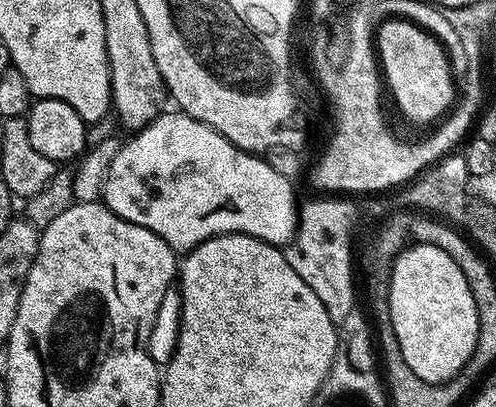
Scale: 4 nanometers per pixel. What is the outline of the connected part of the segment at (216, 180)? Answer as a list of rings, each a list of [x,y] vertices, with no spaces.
[[[162,111],[161,114],[145,125],[142,129],[136,130],[133,137],[122,144],[115,159],[111,162],[110,171],[107,173],[106,185],[103,194],[103,203],[119,219],[127,219],[139,227],[147,227],[147,231],[155,231],[155,235],[162,237],[174,251],[188,251],[194,249],[196,245],[203,244],[204,241],[210,241],[213,237],[221,237],[225,233],[242,233],[248,237],[254,237],[260,241],[266,241],[269,245],[285,247],[296,234],[298,227],[299,200],[297,193],[293,190],[293,185],[286,174],[275,171],[274,167],[268,165],[264,156],[255,153],[245,153],[239,147],[235,147],[219,131],[207,127],[207,123],[199,123],[199,119],[189,117],[180,111]]]

